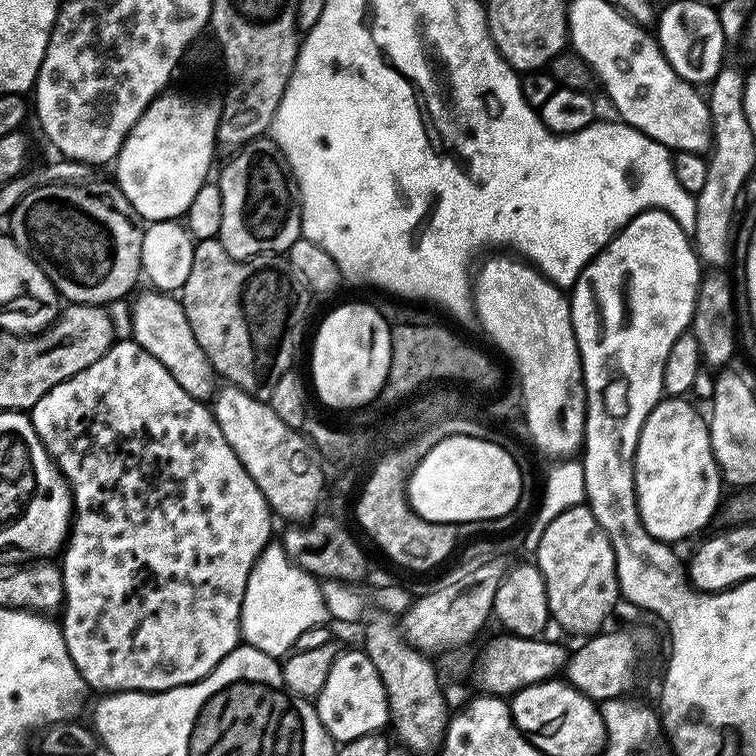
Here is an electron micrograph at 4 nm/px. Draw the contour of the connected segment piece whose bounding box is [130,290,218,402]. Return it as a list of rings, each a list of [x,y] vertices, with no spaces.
[[[159,290],[147,291],[132,304],[131,339],[142,346],[142,350],[154,354],[154,358],[158,358],[158,362],[162,362],[162,366],[174,374],[174,382],[178,382],[186,394],[201,402],[211,401],[218,388],[218,377],[210,358],[206,358],[202,346],[198,346],[194,330],[190,330],[184,305],[175,295]]]

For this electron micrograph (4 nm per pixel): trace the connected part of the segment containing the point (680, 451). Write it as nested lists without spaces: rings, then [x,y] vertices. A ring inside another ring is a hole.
[[[659,400],[642,426],[636,447],[636,505],[640,521],[652,537],[673,546],[702,531],[722,504],[722,477],[710,446],[708,422],[690,401]]]

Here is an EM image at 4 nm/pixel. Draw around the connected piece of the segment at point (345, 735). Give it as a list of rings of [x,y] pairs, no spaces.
[[[363,650],[341,651],[337,655],[334,666],[330,666],[330,674],[326,674],[326,686],[322,686],[322,690],[314,697],[314,703],[322,726],[336,742],[383,733],[390,724],[384,683],[378,670],[374,670],[374,662],[370,662]]]

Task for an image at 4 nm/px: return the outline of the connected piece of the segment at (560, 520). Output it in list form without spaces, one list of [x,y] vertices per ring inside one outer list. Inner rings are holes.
[[[586,506],[566,509],[543,531],[542,540],[534,555],[534,563],[539,568],[542,578],[546,582],[546,602],[548,615],[553,625],[573,632],[579,638],[587,638],[599,633],[605,627],[608,615],[612,612],[616,600],[621,599],[620,583],[616,573],[616,559],[614,550],[610,546],[610,538],[606,530],[598,524],[598,518]]]

